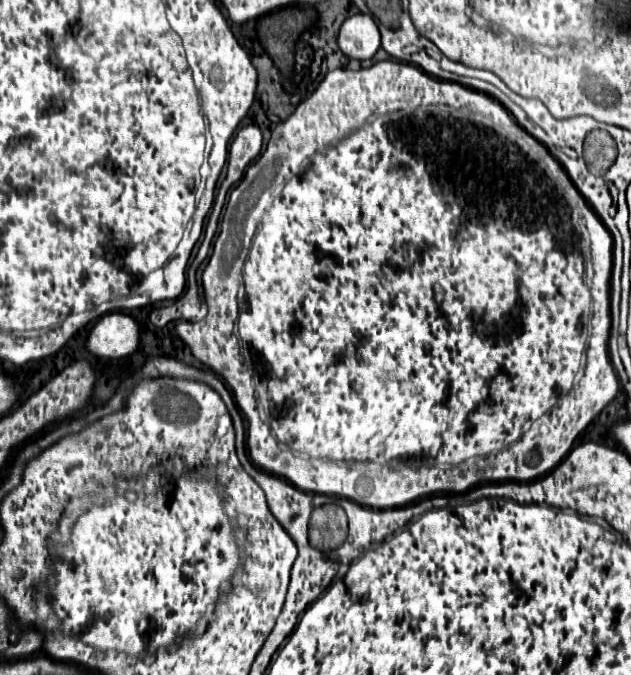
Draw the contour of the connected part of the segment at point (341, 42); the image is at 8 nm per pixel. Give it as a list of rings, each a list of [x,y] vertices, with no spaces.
[[[370,15],[348,17],[338,33],[338,47],[350,59],[372,59],[380,47],[380,31]]]

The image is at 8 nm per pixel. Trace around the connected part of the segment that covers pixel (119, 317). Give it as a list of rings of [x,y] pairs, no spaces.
[[[124,313],[102,315],[84,343],[86,353],[96,359],[120,359],[138,349],[138,325]]]

